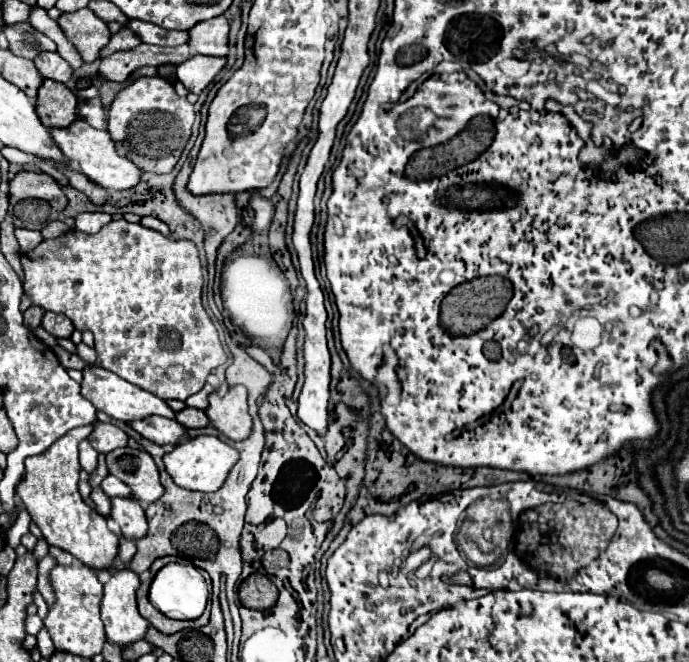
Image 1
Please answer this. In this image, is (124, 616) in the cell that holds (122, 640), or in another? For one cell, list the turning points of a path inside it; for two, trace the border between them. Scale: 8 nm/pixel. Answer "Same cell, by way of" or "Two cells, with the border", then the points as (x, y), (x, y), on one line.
Same cell, by way of (116, 628)

